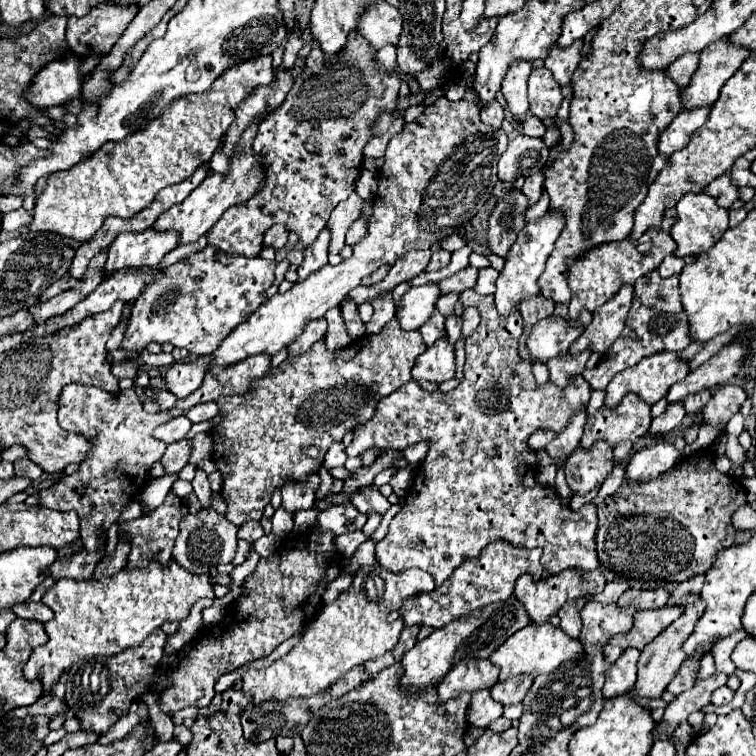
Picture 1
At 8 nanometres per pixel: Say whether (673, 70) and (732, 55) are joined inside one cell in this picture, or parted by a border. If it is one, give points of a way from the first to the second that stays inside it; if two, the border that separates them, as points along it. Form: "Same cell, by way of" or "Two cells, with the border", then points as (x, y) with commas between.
Two cells, with the border (684, 89), (691, 83), (692, 75), (697, 71), (697, 68), (699, 67), (700, 53)

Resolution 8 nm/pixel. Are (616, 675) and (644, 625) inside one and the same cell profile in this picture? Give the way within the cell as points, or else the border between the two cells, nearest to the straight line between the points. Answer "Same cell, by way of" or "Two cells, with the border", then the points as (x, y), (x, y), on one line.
Two cells, with the border (612, 665), (617, 661), (617, 658), (619, 658), (619, 656), (621, 656), (621, 654), (627, 648), (636, 648), (640, 651)

